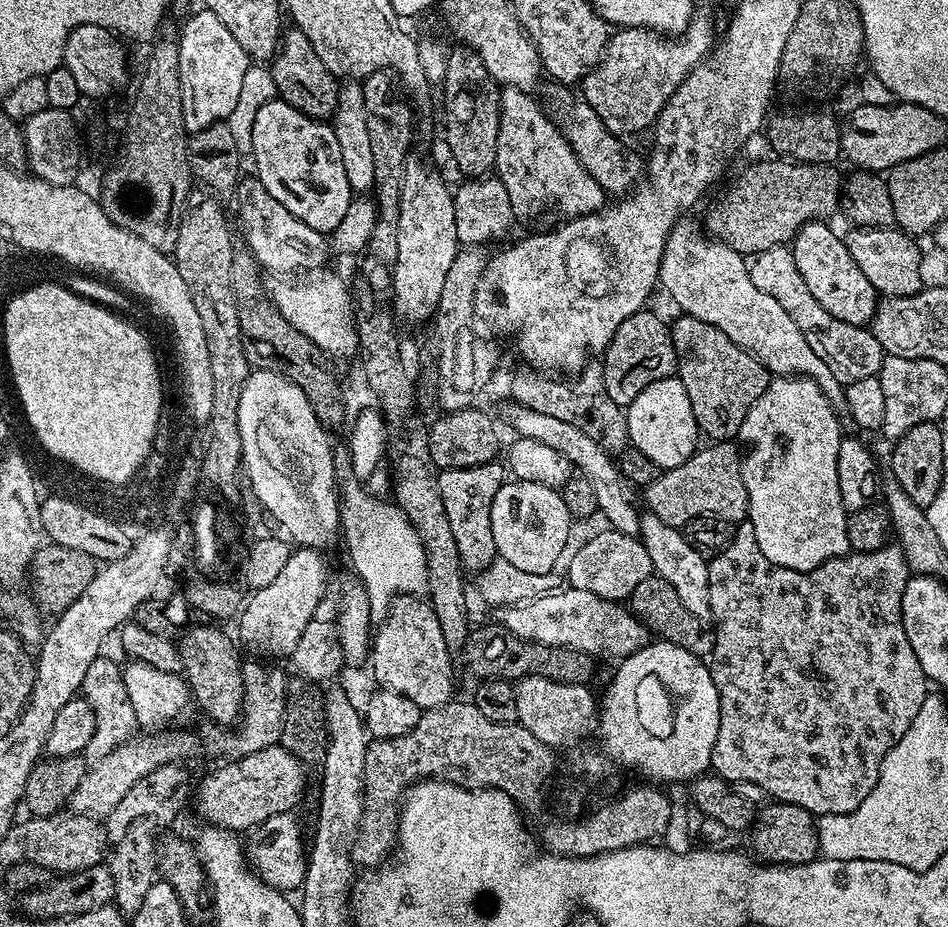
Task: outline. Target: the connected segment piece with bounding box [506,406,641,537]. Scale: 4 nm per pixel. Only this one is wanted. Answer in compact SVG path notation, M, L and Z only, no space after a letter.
M519 406L513 407L513 412L506 416L506 420L512 425L519 438L534 438L534 442L543 442L545 446L550 446L558 450L570 463L579 475L594 486L594 498L598 501L598 512L602 517L608 519L607 527L613 532L621 532L627 536L639 537L641 513L636 512L634 505L628 501L628 496L624 493L626 489L625 481L620 475L617 461L594 438L582 434L578 426L570 426L570 422L561 422L559 418L554 418L550 414L538 414L538 410L530 410Z

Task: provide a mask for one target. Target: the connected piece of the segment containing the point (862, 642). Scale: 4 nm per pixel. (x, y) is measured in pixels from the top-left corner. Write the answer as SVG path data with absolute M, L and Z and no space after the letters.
M744 518L739 523L735 525L731 542L708 560L711 619L716 620L716 626L712 655L707 666L714 678L720 703L718 738L714 742L711 771L717 777L725 776L728 780L741 780L752 788L761 788L773 801L802 806L816 818L858 810L858 806L866 802L866 794L870 794L880 780L880 767L886 754L896 745L898 738L910 730L914 714L922 710L922 702L930 695L928 675L922 666L918 666L918 657L910 647L906 630L902 630L902 590L906 590L910 575L908 564L900 545L889 542L873 552L849 551L848 555L822 562L822 566L809 572L790 570L770 562L766 554L758 550L758 538L754 538L751 520Z

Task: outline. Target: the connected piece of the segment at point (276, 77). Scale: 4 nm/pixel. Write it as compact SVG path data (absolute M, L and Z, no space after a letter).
M292 26L283 33L279 51L271 61L270 71L279 99L316 121L328 122L335 117L341 81L330 70L326 70L326 65L322 58L318 58L314 46L310 46L310 38L306 38L300 28Z

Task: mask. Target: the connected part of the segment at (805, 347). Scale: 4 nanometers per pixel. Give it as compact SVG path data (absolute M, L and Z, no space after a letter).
M688 219L677 220L670 230L660 259L659 287L664 287L672 295L673 302L680 307L683 315L710 322L710 326L718 326L718 330L722 330L730 342L762 362L769 373L776 376L807 376L813 380L832 403L836 415L847 417L845 385L834 378L834 374L830 374L830 366L826 366L826 362L814 354L810 342L806 342L806 334L798 330L794 318L790 318L790 314L786 314L786 310L782 310L782 306L770 298L770 294L758 290L758 286L750 282L747 259L705 233L697 219Z

